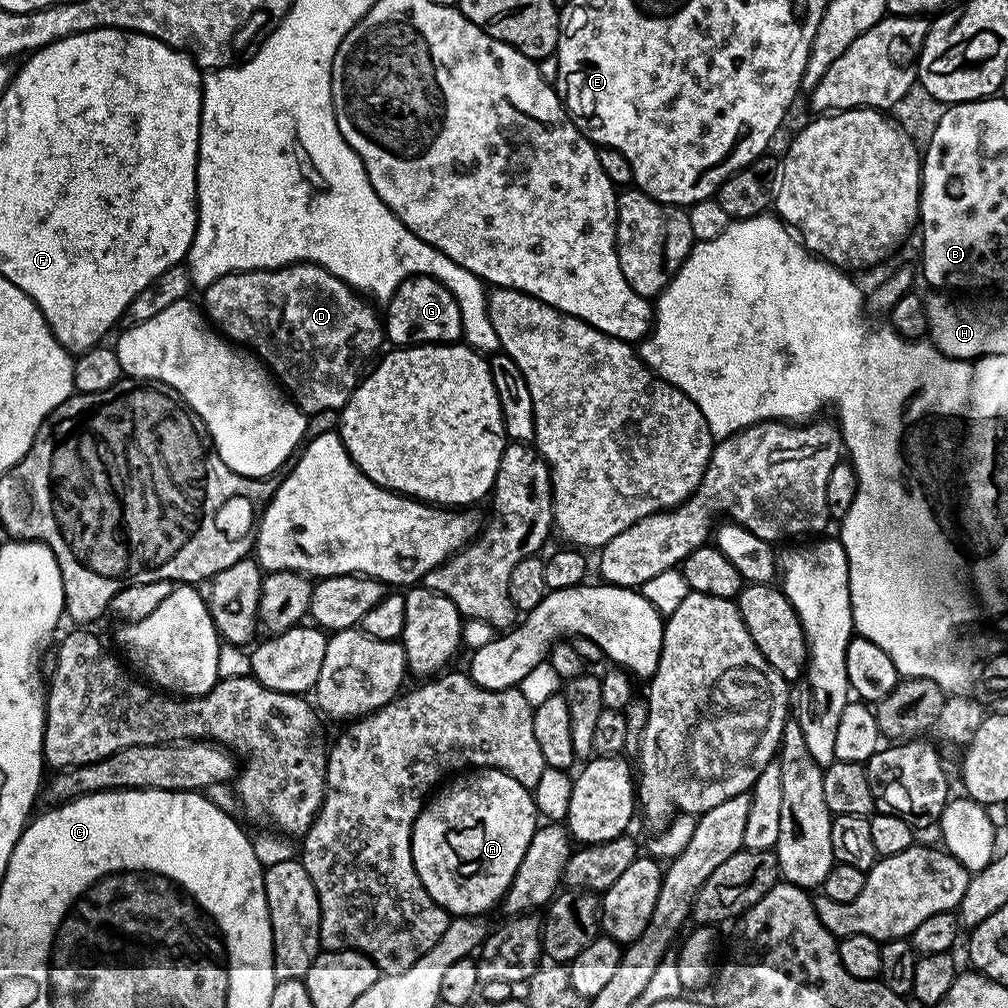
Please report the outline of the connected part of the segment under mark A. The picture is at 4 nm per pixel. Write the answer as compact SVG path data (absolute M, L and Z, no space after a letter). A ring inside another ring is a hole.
M497 768L472 770L467 774L457 775L452 782L449 788L441 787L425 803L414 822L414 870L418 870L418 878L432 901L445 912L453 917L484 916L495 904L497 907L503 901L514 874L518 874L522 854L526 854L526 846L530 846L530 838L538 827L536 801L529 789L523 788L521 784L514 782L514 778L510 778L510 774Z

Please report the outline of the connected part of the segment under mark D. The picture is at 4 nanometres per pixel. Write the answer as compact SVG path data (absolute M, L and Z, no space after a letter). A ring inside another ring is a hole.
M288 264L284 268L267 268L257 272L228 272L209 288L203 289L202 296L205 317L233 345L249 344L253 348L249 349L272 373L292 403L305 414L343 409L356 389L364 360L372 355L375 357L381 351L380 343L383 345L386 340L381 313L376 313L367 299L361 298L347 284L317 264Z

